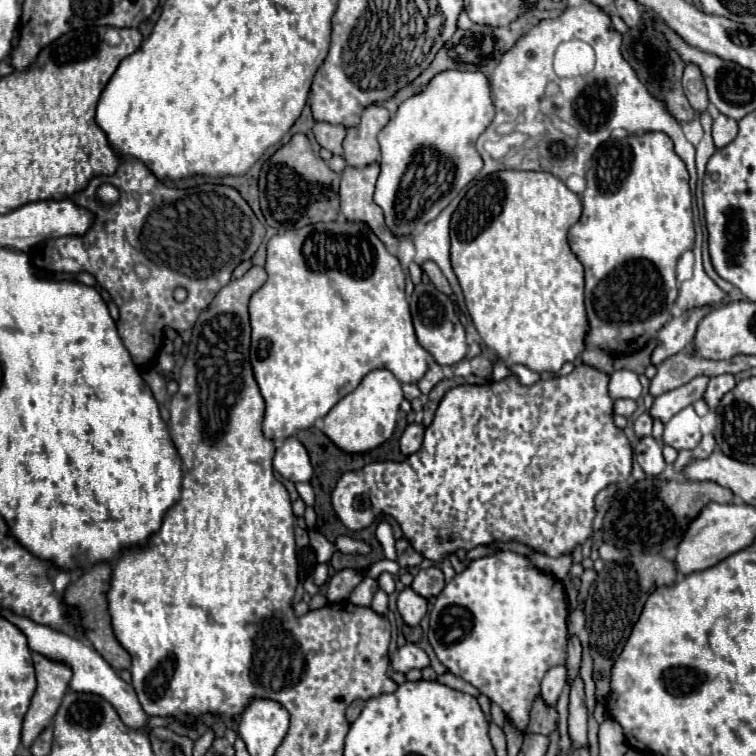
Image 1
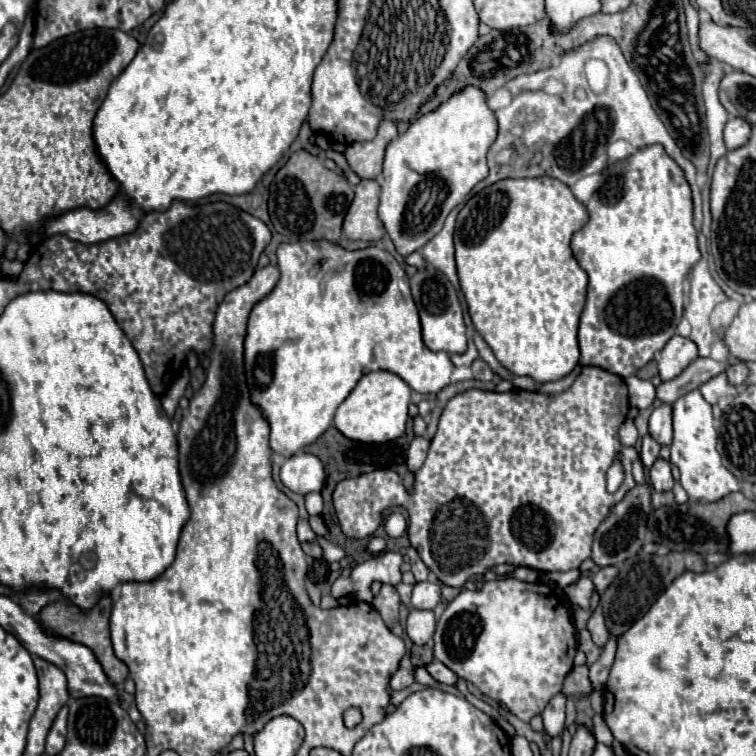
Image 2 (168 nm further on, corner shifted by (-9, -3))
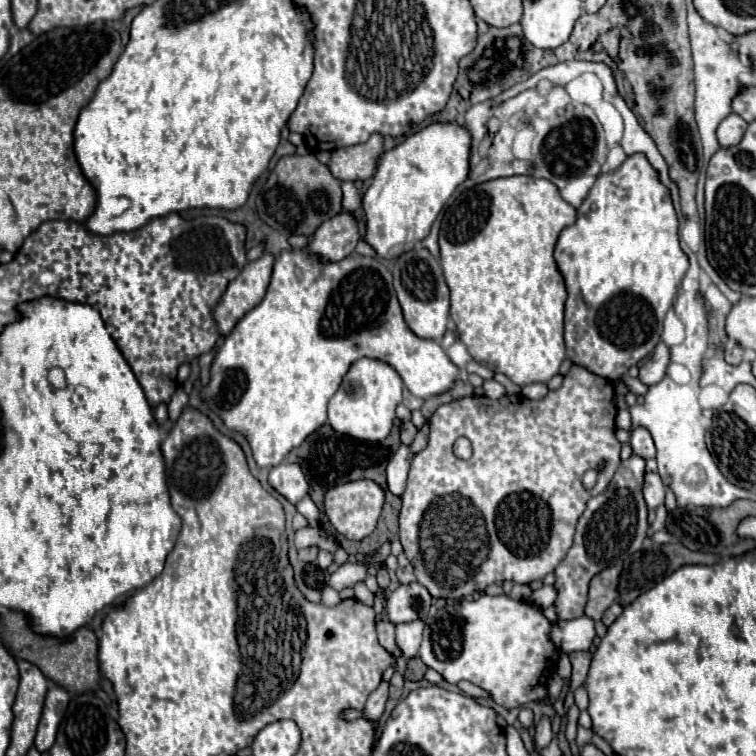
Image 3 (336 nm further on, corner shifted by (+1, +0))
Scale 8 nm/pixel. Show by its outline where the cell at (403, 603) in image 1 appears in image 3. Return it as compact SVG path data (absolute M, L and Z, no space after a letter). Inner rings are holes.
M414 619L410 623L400 623L396 625L396 643L400 651L406 657L416 657L422 641L422 631L424 631L424 621Z

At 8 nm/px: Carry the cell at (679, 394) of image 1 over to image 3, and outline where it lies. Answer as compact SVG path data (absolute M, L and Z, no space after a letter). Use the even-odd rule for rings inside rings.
M634 427L632 431L632 439L630 439L630 445L632 445L632 451L644 459L650 459L656 455L656 447L654 447L654 441L652 441L652 435L646 427Z

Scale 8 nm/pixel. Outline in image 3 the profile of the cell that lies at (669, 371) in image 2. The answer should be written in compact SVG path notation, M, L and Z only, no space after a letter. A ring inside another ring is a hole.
M660 341L652 353L652 357L640 367L640 379L646 385L656 385L664 379L666 367L670 363L670 349L664 341Z

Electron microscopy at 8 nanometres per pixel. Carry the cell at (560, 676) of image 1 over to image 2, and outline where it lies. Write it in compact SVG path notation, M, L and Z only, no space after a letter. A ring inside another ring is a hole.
M558 692L550 702L548 706L544 708L542 712L542 718L544 718L544 730L550 734L550 736L558 736L562 734L564 730L564 704L566 704L566 696L562 692Z

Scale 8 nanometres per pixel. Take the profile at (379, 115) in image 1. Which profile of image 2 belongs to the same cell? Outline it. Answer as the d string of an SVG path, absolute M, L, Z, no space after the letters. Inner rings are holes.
M384 120L378 128L378 136L372 142L356 142L346 148L346 162L360 178L374 180L382 174L382 160L384 150L390 140L398 136L396 124L390 120Z

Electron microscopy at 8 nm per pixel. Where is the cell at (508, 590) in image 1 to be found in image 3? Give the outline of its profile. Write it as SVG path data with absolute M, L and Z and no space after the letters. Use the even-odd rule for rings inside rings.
M480 595L474 601L456 601L452 605L446 605L440 611L436 611L434 617L426 621L424 627L424 641L420 647L422 661L436 669L448 683L458 683L462 679L482 687L490 693L490 697L504 709L514 709L524 703L538 701L546 697L546 683L550 679L550 673L556 667L558 661L558 647L550 639L552 623L542 615L538 607L526 601L516 601L502 595Z

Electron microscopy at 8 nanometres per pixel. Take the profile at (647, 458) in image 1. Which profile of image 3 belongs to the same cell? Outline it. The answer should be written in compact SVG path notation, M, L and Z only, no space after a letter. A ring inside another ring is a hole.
M646 473L644 477L644 499L650 509L664 503L664 483L658 473Z

